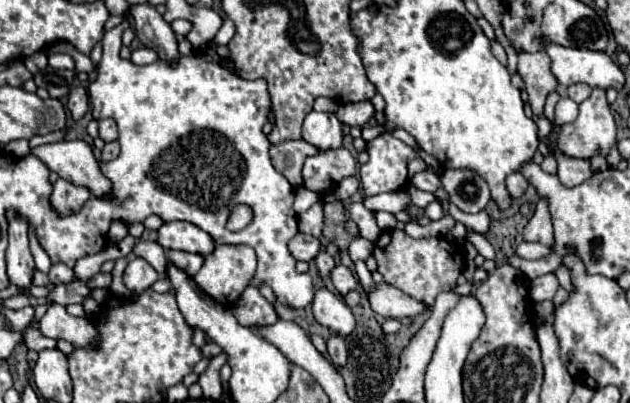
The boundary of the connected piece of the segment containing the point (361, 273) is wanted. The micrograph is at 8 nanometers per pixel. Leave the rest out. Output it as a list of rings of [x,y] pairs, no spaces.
[[[360,260],[360,262],[356,262],[354,264],[356,266],[356,274],[358,274],[358,278],[360,278],[360,284],[362,284],[362,288],[364,288],[364,292],[366,294],[370,294],[372,290],[374,290],[374,280],[372,280],[372,274],[370,274],[370,270],[366,268],[366,264]]]

